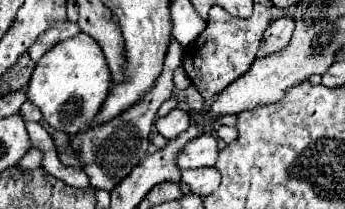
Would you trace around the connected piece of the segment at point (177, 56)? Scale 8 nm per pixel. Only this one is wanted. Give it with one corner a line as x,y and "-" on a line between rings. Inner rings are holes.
171,37
169,49
163,61
161,77
157,77
157,85
153,85
153,89
149,89
149,93
145,93
145,97
141,97
141,101
133,105
133,109
121,113
121,117
113,117
113,121
107,121
105,125
97,125
87,129
85,133
77,133
69,141
71,151
77,153
95,189
111,191
119,181
123,181
131,173
135,165
139,165
145,159
153,119
157,117
157,109
161,107
161,103
173,95
173,71
181,65
181,57
183,57
183,47

